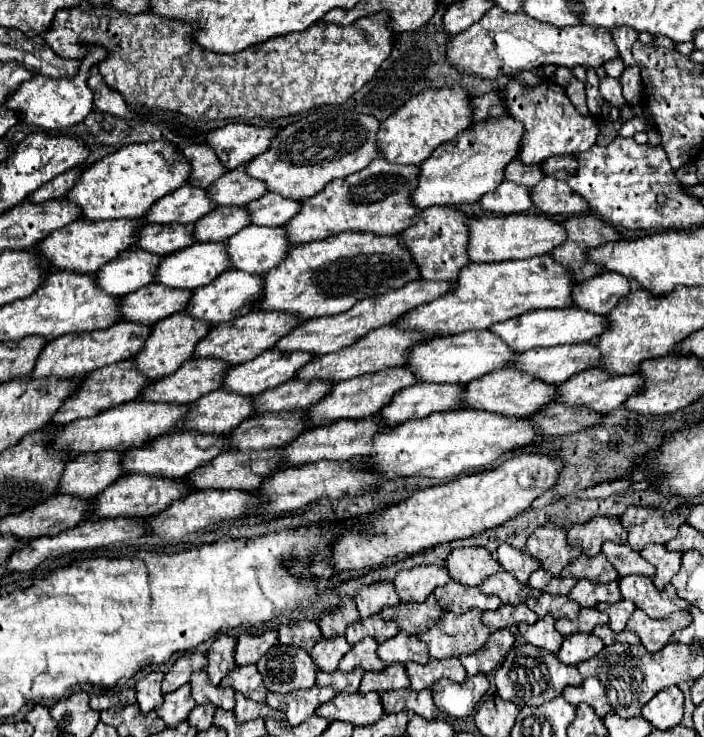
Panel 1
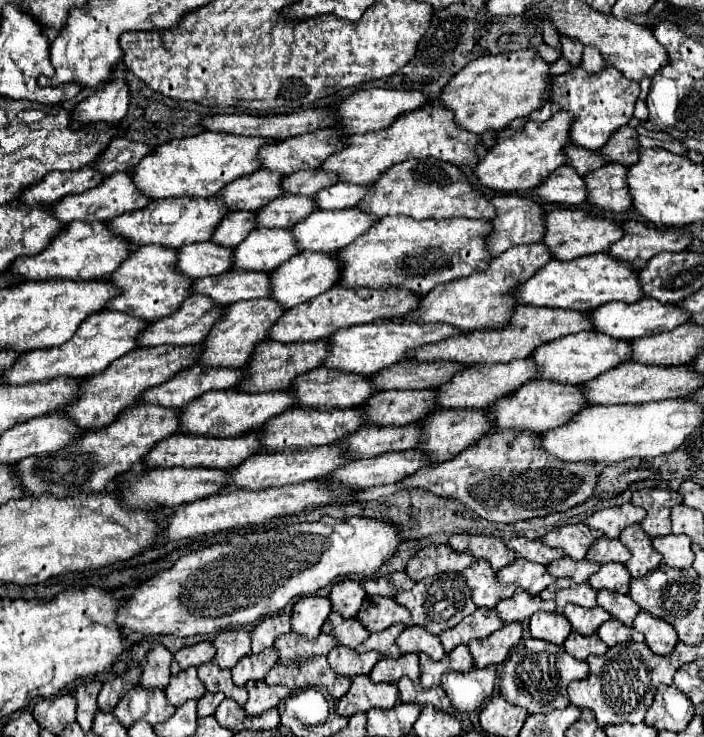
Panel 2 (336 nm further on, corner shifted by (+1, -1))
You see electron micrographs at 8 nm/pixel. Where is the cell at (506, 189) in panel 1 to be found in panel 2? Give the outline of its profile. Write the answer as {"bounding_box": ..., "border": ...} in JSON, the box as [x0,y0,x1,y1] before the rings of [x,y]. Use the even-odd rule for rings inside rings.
{"bounding_box":[532,165,586,205],"border":[[[568,165],[558,167],[532,191],[542,203],[580,205],[586,201],[586,185],[582,183],[582,177]]]}

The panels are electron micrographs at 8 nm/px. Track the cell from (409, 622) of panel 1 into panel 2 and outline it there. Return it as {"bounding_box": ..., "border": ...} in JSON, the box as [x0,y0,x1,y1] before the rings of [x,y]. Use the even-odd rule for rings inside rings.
{"bounding_box":[394,573,476,635],"border":[[[442,573],[442,575],[422,579],[410,591],[398,591],[394,599],[398,605],[410,611],[414,625],[424,627],[434,635],[458,625],[464,617],[476,611],[476,605],[470,599],[470,589],[466,587],[466,581],[462,579],[460,573]]]}

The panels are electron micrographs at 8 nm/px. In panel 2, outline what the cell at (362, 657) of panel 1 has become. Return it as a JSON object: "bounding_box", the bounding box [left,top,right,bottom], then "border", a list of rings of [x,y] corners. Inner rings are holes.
{"bounding_box":[360,625,404,659],"border":[[[392,625],[388,629],[380,631],[380,633],[372,633],[360,649],[362,651],[374,649],[374,651],[380,651],[380,655],[384,655],[384,657],[394,657],[396,659],[396,657],[402,655],[398,645],[396,645],[396,637],[402,633],[402,629],[404,629],[404,625]]]}

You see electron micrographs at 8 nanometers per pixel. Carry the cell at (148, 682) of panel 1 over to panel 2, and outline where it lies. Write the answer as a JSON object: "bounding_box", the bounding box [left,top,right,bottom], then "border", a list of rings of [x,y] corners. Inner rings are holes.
{"bounding_box":[140,645,172,689],"border":[[[154,645],[154,649],[148,653],[140,685],[144,689],[166,689],[170,679],[170,663],[172,663],[170,651],[162,645]]]}

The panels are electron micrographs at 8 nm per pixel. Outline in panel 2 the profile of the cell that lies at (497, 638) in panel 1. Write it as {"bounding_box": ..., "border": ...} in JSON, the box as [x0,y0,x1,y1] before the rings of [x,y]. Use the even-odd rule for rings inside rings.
{"bounding_box":[468,623,522,667],"border":[[[508,623],[502,629],[494,631],[486,639],[474,639],[468,643],[468,649],[474,657],[476,667],[488,667],[488,665],[500,665],[508,651],[516,647],[522,639],[522,627],[520,623]]]}

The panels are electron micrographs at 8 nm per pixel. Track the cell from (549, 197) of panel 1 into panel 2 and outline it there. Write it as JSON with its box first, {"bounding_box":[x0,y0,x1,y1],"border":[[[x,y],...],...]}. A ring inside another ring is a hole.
{"bounding_box":[584,165,632,213],"border":[[[604,165],[584,177],[588,203],[602,211],[622,213],[632,207],[630,193],[626,191],[626,173],[622,165]]]}

